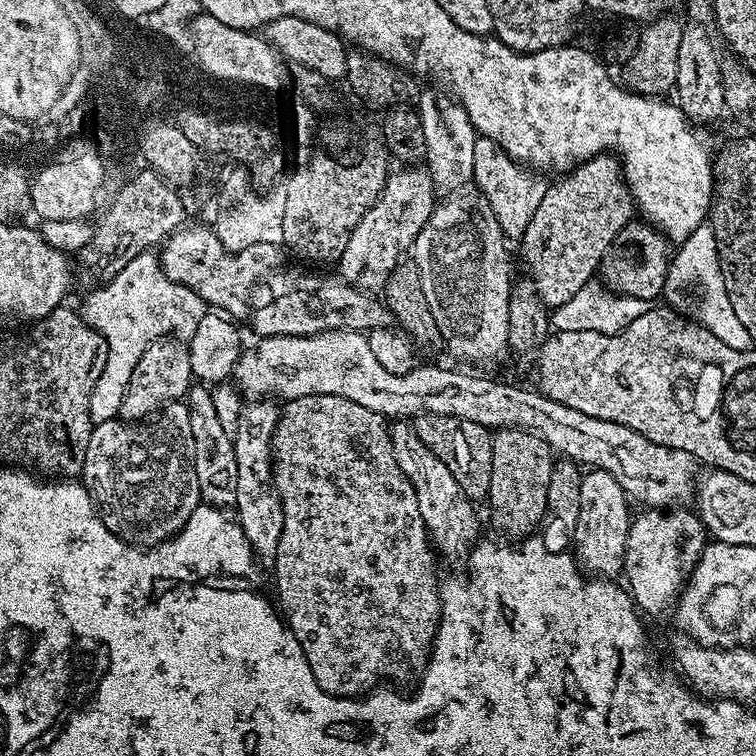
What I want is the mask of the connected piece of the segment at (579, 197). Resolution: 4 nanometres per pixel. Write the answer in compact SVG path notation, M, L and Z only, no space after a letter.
M615 155L591 156L556 181L553 179L522 237L524 264L536 272L532 274L542 303L549 309L557 308L562 302L570 302L582 286L593 283L618 232L633 218L632 192Z

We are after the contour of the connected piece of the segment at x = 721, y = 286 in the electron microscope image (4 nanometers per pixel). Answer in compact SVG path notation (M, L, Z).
M708 222L700 224L698 229L690 234L690 238L677 247L668 268L666 288L669 291L692 286L700 290L698 314L696 314L699 323L711 330L711 333L724 345L731 346L734 350L751 351L754 342L746 326L739 321L738 314L730 303L729 295L726 294L725 280L721 276L720 260L717 254L717 240L714 238L712 225Z

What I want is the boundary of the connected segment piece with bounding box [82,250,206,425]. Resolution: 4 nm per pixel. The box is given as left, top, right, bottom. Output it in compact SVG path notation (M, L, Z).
M149 250L138 254L130 266L118 270L112 280L105 280L84 300L82 315L84 321L102 338L106 338L108 353L106 366L102 366L102 375L94 386L94 394L90 394L90 414L93 425L107 420L117 419L120 415L122 398L128 389L130 374L134 374L134 366L138 366L138 358L146 354L146 350L155 340L171 334L175 339L189 341L194 330L198 330L198 322L206 314L206 305L194 290L174 283L166 278L164 269L155 251Z

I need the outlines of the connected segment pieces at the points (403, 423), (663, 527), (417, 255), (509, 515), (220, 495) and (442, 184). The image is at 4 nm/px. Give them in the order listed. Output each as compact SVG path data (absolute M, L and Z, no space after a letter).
M397 419L393 424L396 425L391 425L390 435L394 458L398 462L398 470L406 474L414 486L414 494L418 494L418 510L422 510L422 522L427 526L432 542L441 553L467 557L482 536L480 520L472 509L475 508L473 501L468 499L462 486L454 482L454 474L450 474L446 462L442 462L442 458L438 458L422 438L418 438L415 427L407 419Z
M652 506L647 510L631 517L628 526L628 537L624 546L624 566L622 569L623 579L628 579L626 583L627 591L630 593L637 609L645 617L660 616L664 611L671 609L679 600L684 585L688 582L688 577L696 569L698 558L704 555L706 545L710 537L705 529L704 523L700 521L699 515L695 511L689 510L686 514L676 516L671 510L661 510Z
M460 190L449 200L435 205L418 238L410 249L410 256L422 274L422 291L426 294L426 303L430 305L430 314L438 322L438 330L443 343L460 360L469 360L472 364L488 364L509 351L510 334L510 298L512 297L512 264L508 261L506 237L494 218L494 210L486 202L482 193L475 190Z
M502 428L492 437L492 457L490 458L490 490L488 491L487 507L492 507L492 520L508 536L524 538L528 532L543 521L547 511L546 490L550 487L550 474L554 463L552 447L538 434L530 434L521 428Z
M194 384L186 395L190 414L191 437L194 439L194 470L198 477L200 499L203 503L221 510L233 507L237 494L237 462L234 446L221 423L214 407L212 390L204 384Z
M424 90L418 96L418 113L428 147L426 171L437 189L460 190L471 181L474 174L474 142L478 133L460 101L451 95L443 95Z

